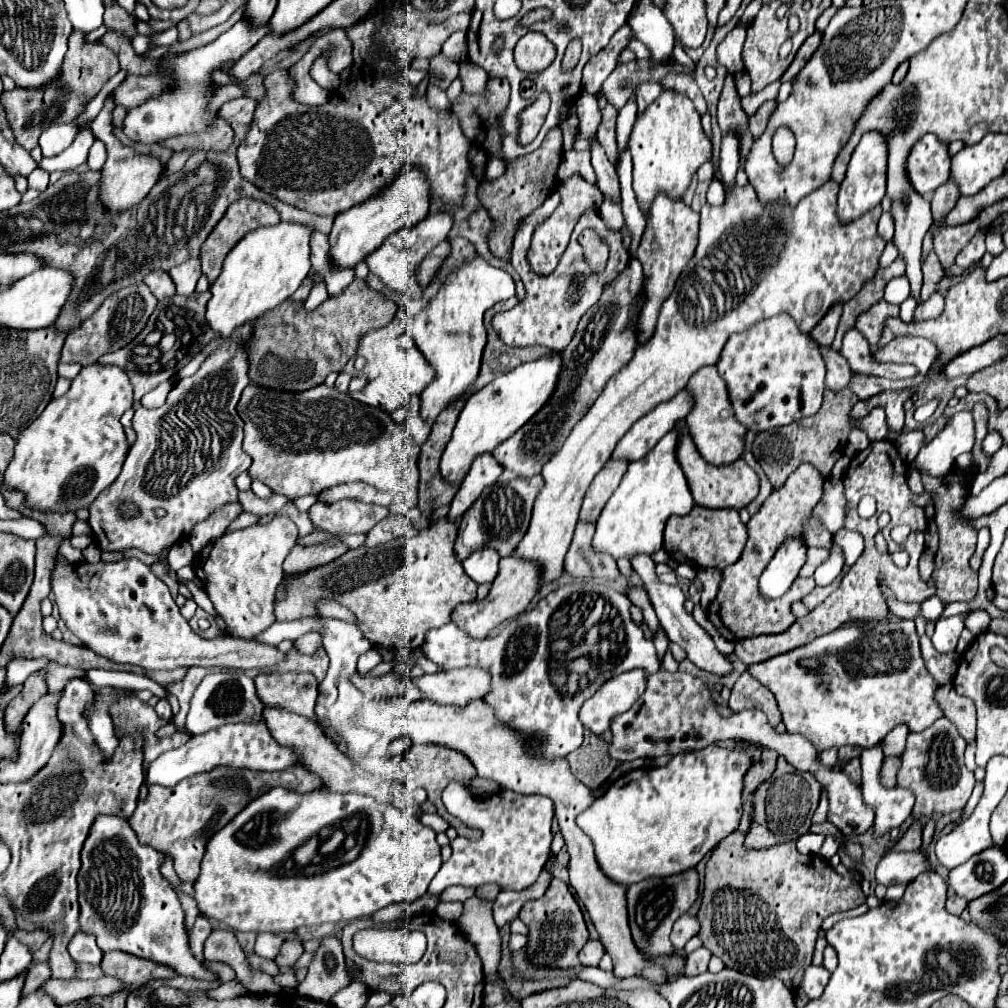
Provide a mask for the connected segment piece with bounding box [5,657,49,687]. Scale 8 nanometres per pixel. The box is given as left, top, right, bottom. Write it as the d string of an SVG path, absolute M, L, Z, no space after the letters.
M41 657L41 659L11 659L11 663L7 665L7 677L5 677L5 683L7 687L15 687L15 685L21 685L31 673L35 673L37 669L45 667L49 663L47 657Z

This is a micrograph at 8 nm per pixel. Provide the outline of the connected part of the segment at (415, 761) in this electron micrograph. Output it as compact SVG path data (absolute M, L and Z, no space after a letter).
M413 745L407 753L407 761L415 773L415 779L419 783L419 787L423 787L427 791L427 799L437 807L437 815L441 815L461 837L467 837L467 839L479 839L481 837L481 831L479 829L473 829L473 827L467 827L465 823L461 823L457 817L449 815L441 803L441 793L443 789L447 787L447 783L461 783L465 787L471 787L471 779L477 775L473 763L469 761L467 755L463 755L461 751L455 751L455 749L449 749L449 747L441 747L441 745Z

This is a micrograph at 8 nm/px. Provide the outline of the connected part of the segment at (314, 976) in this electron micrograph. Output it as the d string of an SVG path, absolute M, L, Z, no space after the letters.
M333 935L325 937L321 947L315 953L313 963L309 965L309 973L303 983L297 987L299 995L329 1003L331 997L351 985L351 977L345 971L343 947L341 941Z

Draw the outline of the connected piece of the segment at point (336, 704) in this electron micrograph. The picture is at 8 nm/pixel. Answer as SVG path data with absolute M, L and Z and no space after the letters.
M301 619L301 621L289 621L289 623L273 623L273 627L261 631L255 641L259 643L267 643L267 645L277 645L283 639L297 639L299 635L303 635L305 631L319 631L323 637L323 645L325 651L331 659L329 671L325 675L323 681L319 681L319 697L317 697L317 705L315 705L315 719L311 719L319 729L325 731L325 727L331 727L335 731L333 743L339 747L341 743L347 745L347 757L355 763L359 763L371 749L371 731L365 731L361 727L355 725L353 715L357 713L357 703L361 701L361 693L357 689L351 687L349 683L349 675L353 675L353 671L357 671L357 662L359 655L369 651L369 641L361 635L361 631L357 631L355 625L339 621L339 619Z

